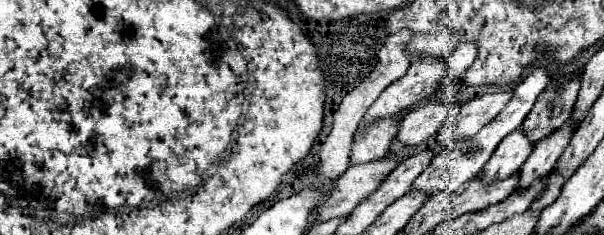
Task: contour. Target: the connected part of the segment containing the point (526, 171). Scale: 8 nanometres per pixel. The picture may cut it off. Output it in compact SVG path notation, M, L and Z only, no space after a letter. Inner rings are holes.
M569 117L569 121L559 131L553 131L549 137L541 139L539 143L535 143L533 153L529 155L529 159L521 167L521 173L519 173L521 181L519 181L517 191L527 189L531 181L547 175L551 171L551 167L555 167L555 163L563 155L565 147L569 145L573 133L575 133L575 123Z

